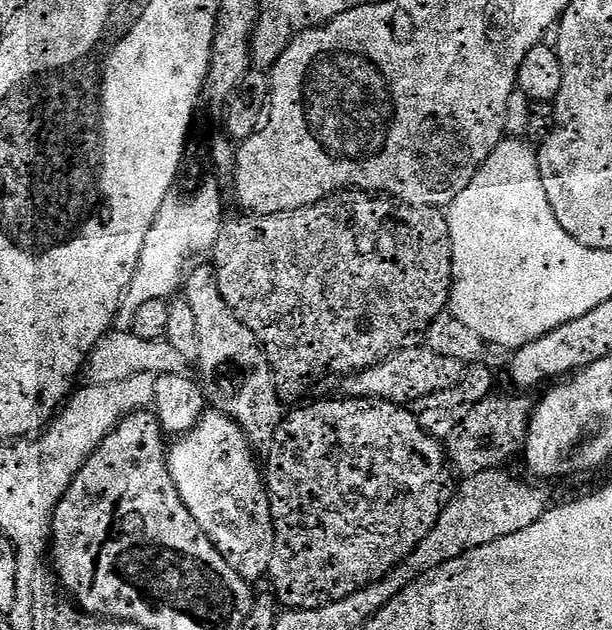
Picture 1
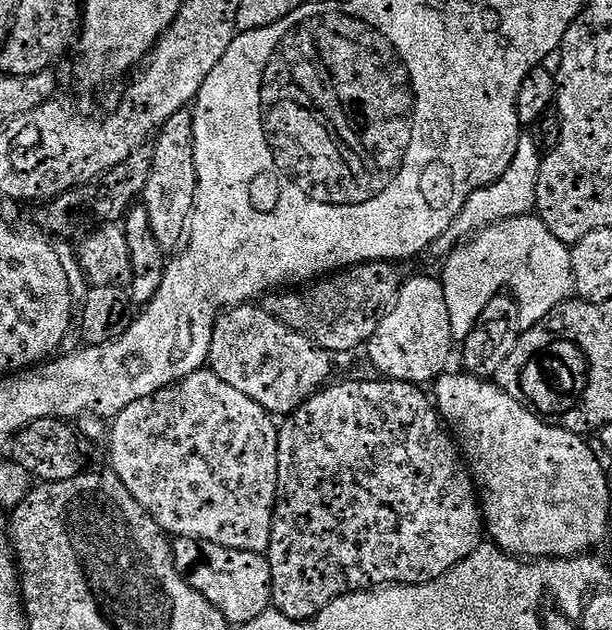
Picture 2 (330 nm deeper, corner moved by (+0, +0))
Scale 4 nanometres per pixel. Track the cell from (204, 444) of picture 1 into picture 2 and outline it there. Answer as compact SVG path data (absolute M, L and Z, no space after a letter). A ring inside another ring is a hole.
M201 370L190 374L186 378L182 378L176 384L166 386L162 390L158 390L158 394L150 394L150 398L142 398L138 402L130 402L130 406L126 406L126 410L122 410L116 415L110 424L110 436L112 432L112 464L111 471L118 474L118 478L122 478L122 482L126 486L126 490L130 490L130 494L134 494L134 498L138 498L141 506L147 510L150 515L156 519L158 526L168 533L169 537L179 538L185 536L191 540L205 540L206 542L214 542L218 546L226 546L234 550L242 550L243 552L259 552L267 553L270 542L272 541L272 522L276 518L276 501L280 491L280 479L278 478L278 450L280 449L280 434L278 424L275 424L273 417L259 404L250 398L246 398L246 394L242 394L242 390L234 390L234 386L230 386L230 382L222 382L222 378L218 378L218 374L211 370Z

